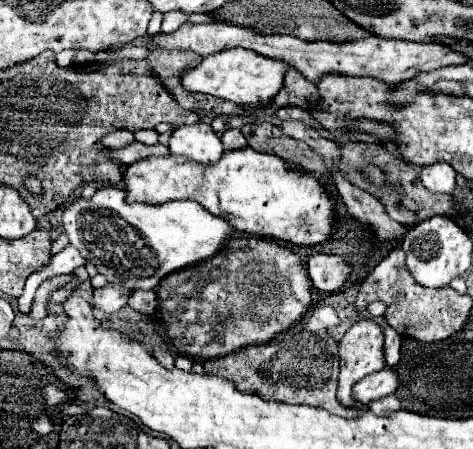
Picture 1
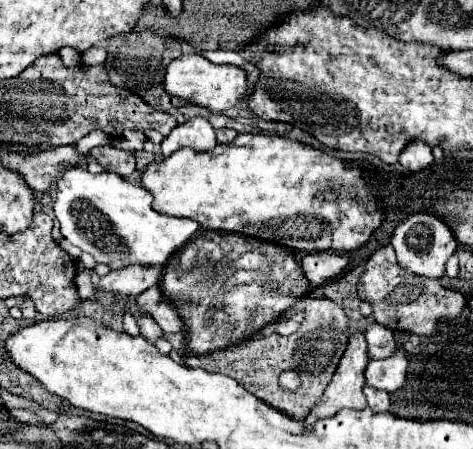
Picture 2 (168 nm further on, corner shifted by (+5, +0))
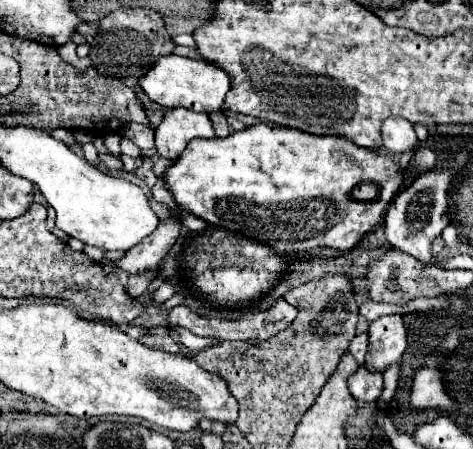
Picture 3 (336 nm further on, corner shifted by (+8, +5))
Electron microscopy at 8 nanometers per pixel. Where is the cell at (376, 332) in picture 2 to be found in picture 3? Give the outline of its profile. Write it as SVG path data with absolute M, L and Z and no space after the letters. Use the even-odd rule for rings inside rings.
M362 332L358 334L352 342L350 342L350 348L348 352L358 360L358 364L362 366L364 364L364 356L366 356L366 350L368 350L368 332Z

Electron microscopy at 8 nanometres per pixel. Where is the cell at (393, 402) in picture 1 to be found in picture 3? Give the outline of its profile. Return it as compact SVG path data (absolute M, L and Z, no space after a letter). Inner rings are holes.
M360 366L356 370L356 374L352 374L352 378L348 380L348 388L350 394L360 400L360 402L376 402L378 396L382 394L382 374L372 374L370 370L366 370L364 366Z

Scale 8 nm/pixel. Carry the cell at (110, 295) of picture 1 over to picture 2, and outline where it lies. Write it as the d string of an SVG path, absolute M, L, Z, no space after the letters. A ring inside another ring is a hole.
M123 267L101 277L101 291L117 295L139 295L161 279L163 267Z

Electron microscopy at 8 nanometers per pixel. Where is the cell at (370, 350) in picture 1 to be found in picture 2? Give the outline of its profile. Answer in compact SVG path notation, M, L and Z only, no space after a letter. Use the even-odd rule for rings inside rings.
M355 333L349 337L349 345L347 345L347 351L343 353L339 365L337 365L337 371L333 375L333 379L329 381L323 397L319 399L319 403L315 403L315 407L311 409L311 413L305 417L305 423L307 427L313 427L315 421L323 419L323 417L331 417L335 413L339 413L341 409L365 409L367 407L367 401L365 401L365 395L363 395L363 387L365 387L365 367L369 363L369 357L367 357L367 343L365 343L365 335L363 333Z

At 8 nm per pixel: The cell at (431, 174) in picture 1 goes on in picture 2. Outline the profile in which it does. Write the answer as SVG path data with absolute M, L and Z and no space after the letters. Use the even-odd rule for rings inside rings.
M417 139L407 143L407 147L399 155L399 163L409 171L421 171L425 167L431 167L433 161L435 159L431 147L427 147L427 143L419 143Z

